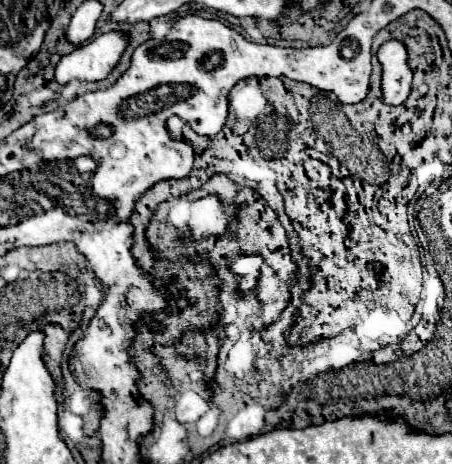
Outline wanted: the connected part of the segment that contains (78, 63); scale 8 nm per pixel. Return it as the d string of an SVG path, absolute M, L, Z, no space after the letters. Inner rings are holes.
M108 32L78 46L74 52L62 56L56 66L56 82L68 84L72 80L98 82L104 80L118 64L126 48L126 38L118 32Z

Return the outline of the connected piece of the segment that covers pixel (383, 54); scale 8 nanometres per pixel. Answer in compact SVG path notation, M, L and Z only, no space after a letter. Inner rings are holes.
M388 40L378 48L376 56L382 58L382 100L386 104L402 104L410 94L408 88L400 90L400 72L404 64L408 66L408 50L400 40Z

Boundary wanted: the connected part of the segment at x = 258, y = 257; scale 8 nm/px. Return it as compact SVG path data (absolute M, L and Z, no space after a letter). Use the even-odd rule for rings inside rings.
M234 252L232 256L228 256L228 270L238 276L238 296L248 296L256 288L260 280L262 262L262 254Z

